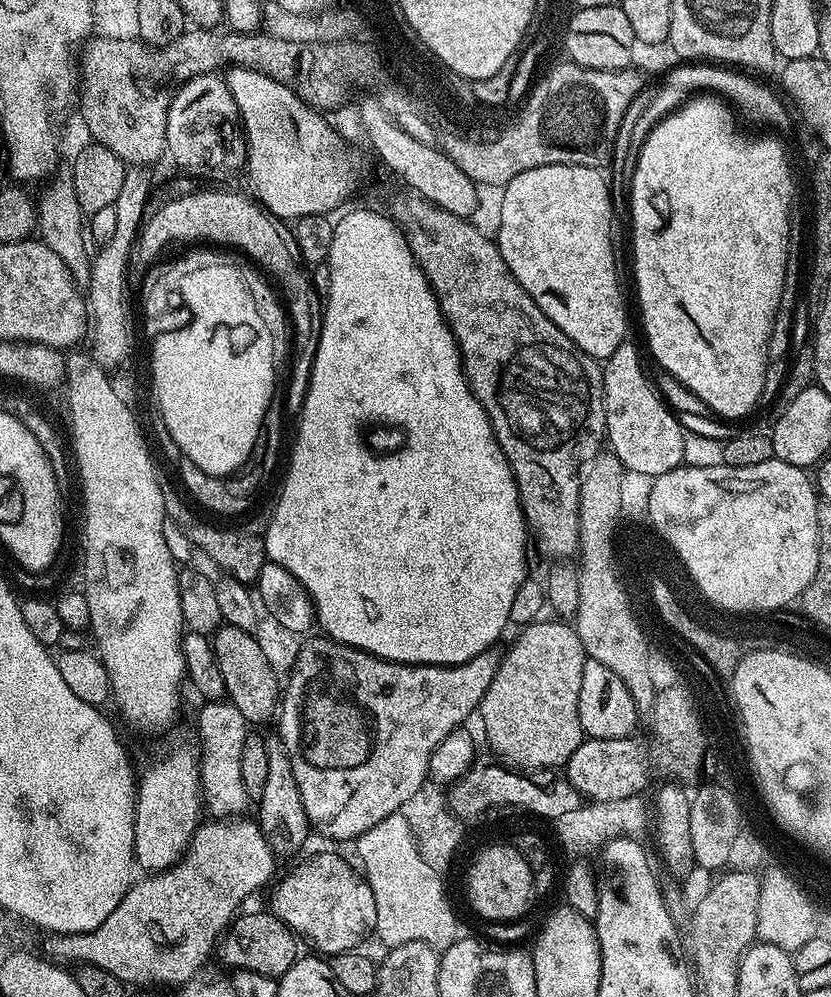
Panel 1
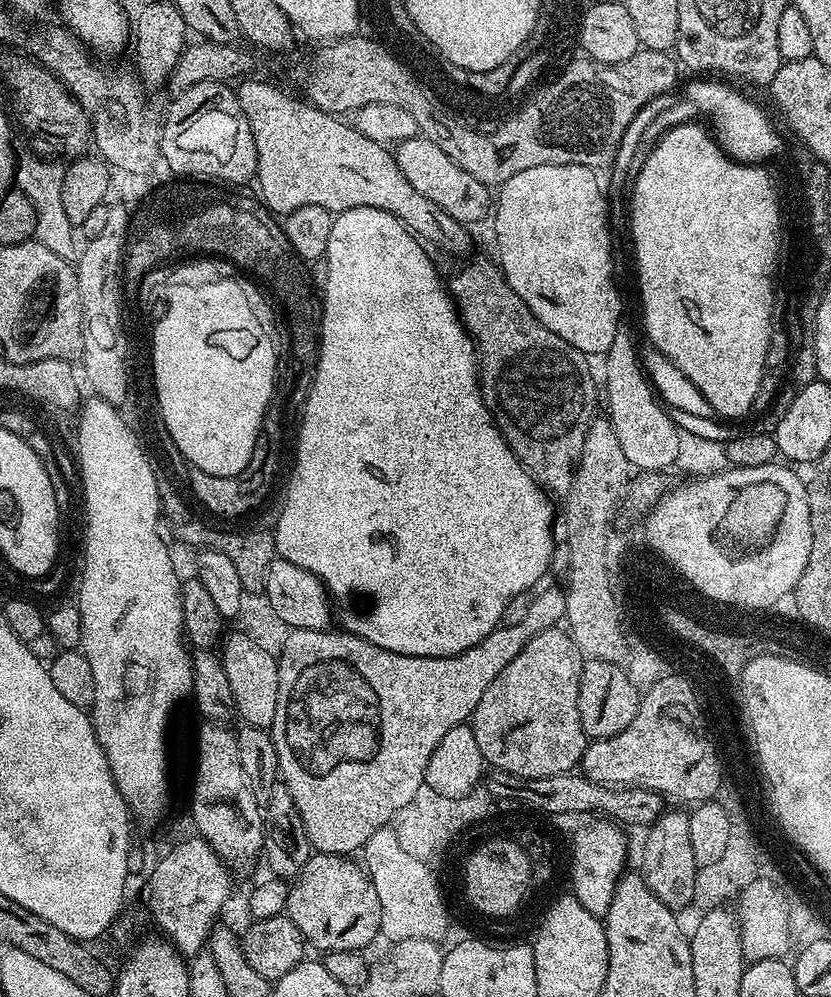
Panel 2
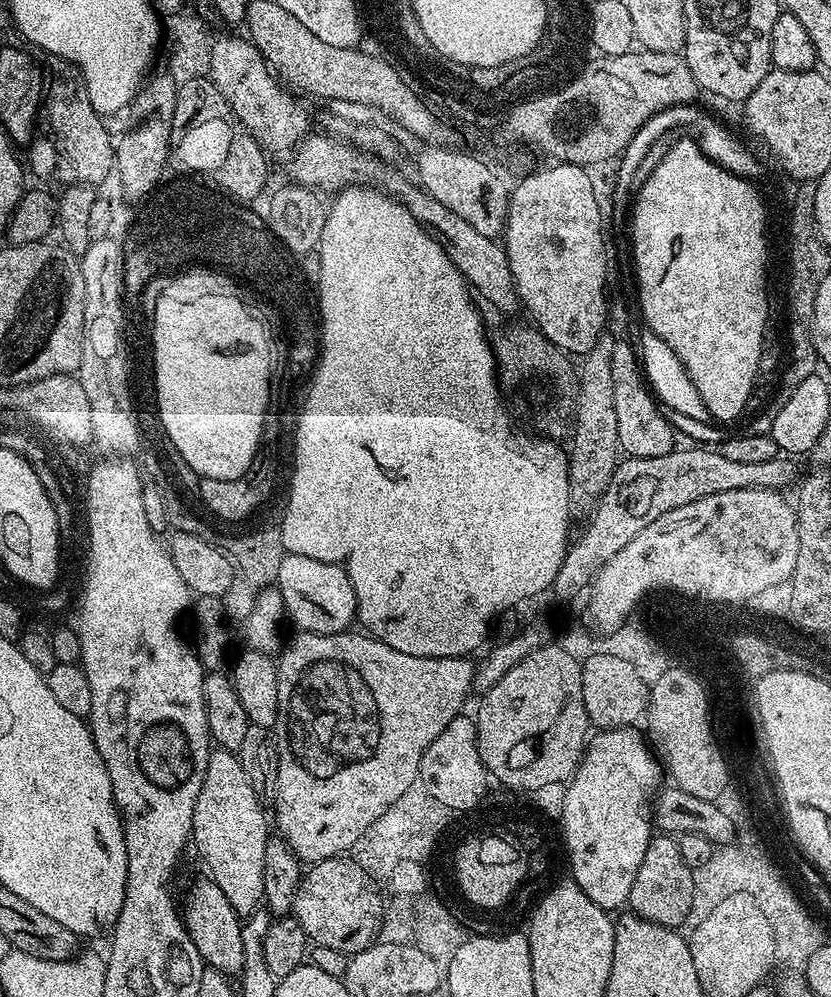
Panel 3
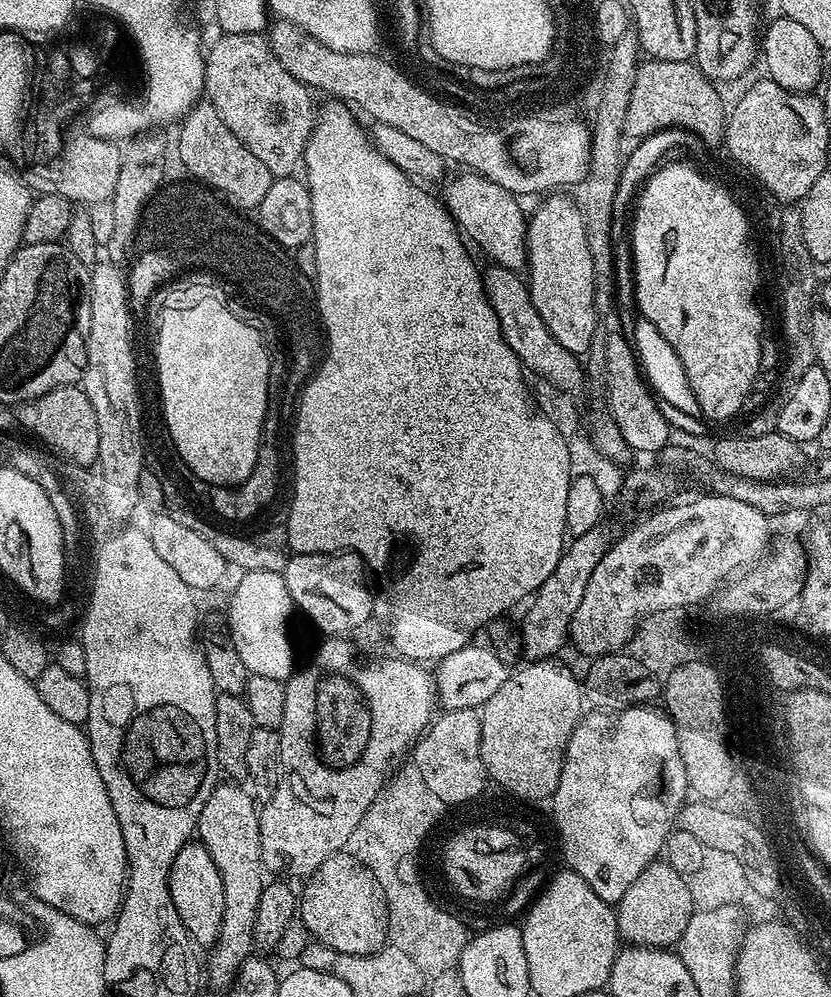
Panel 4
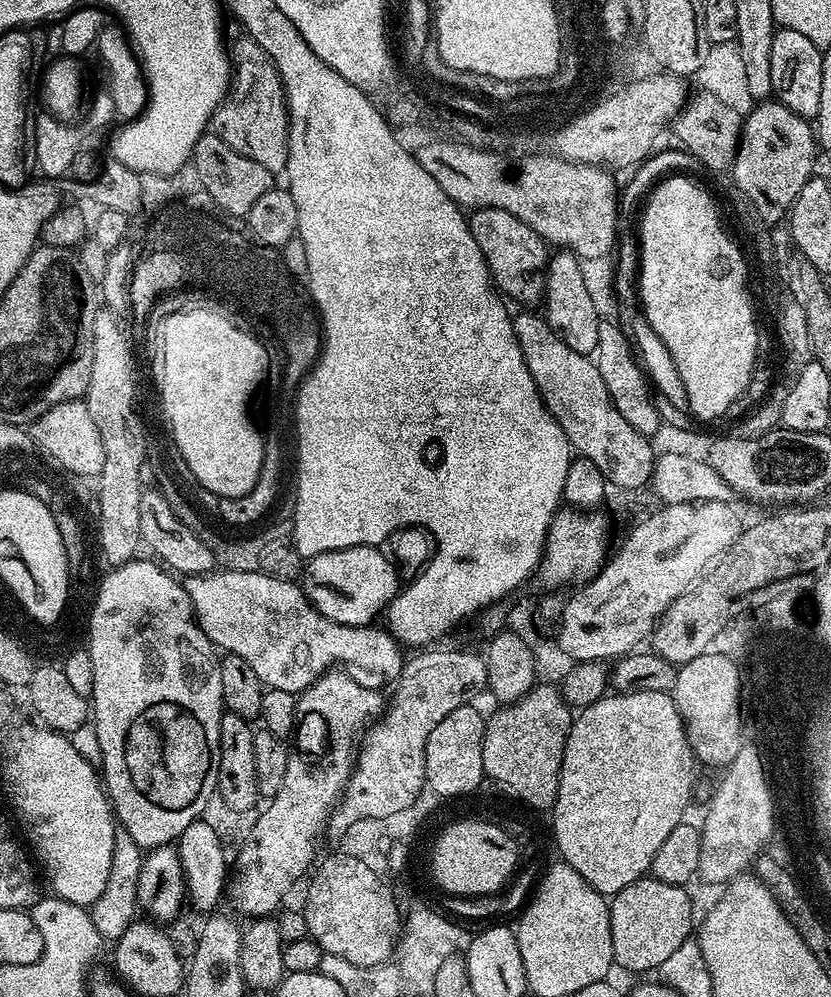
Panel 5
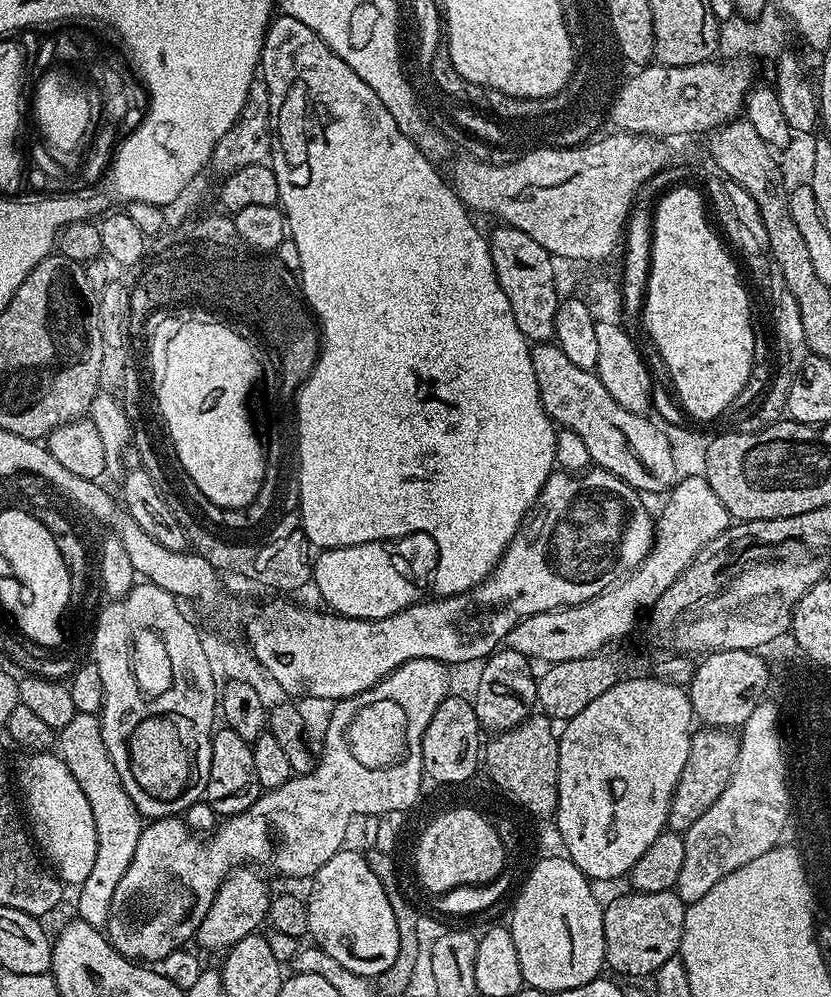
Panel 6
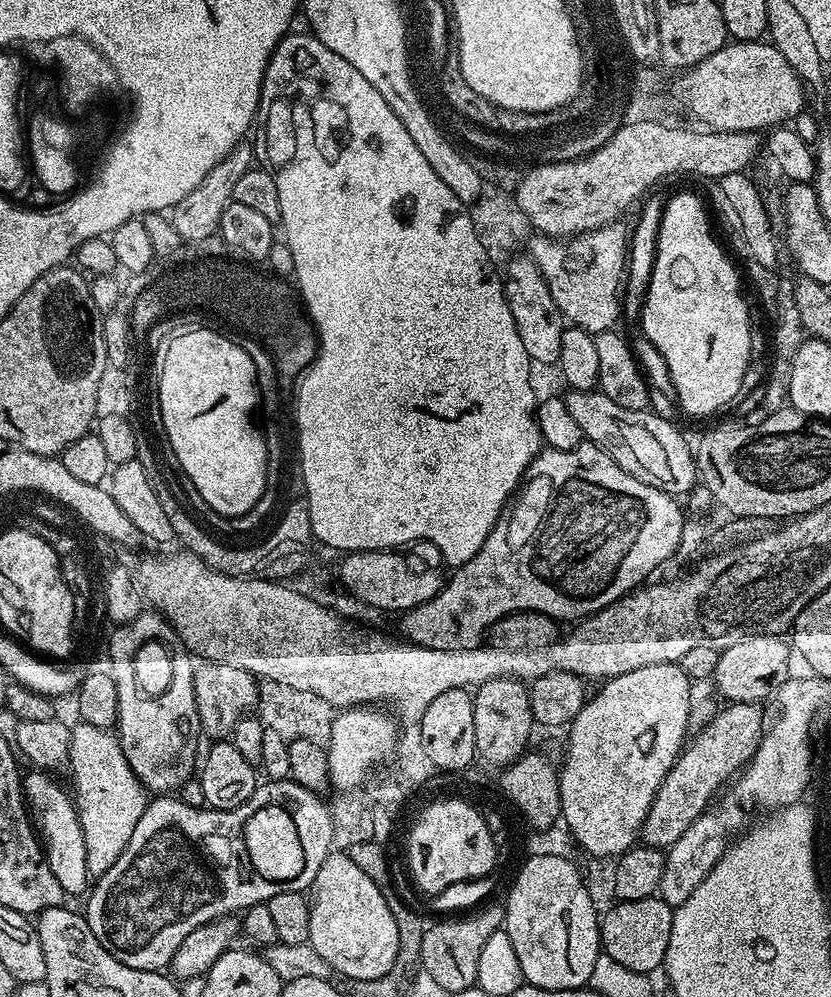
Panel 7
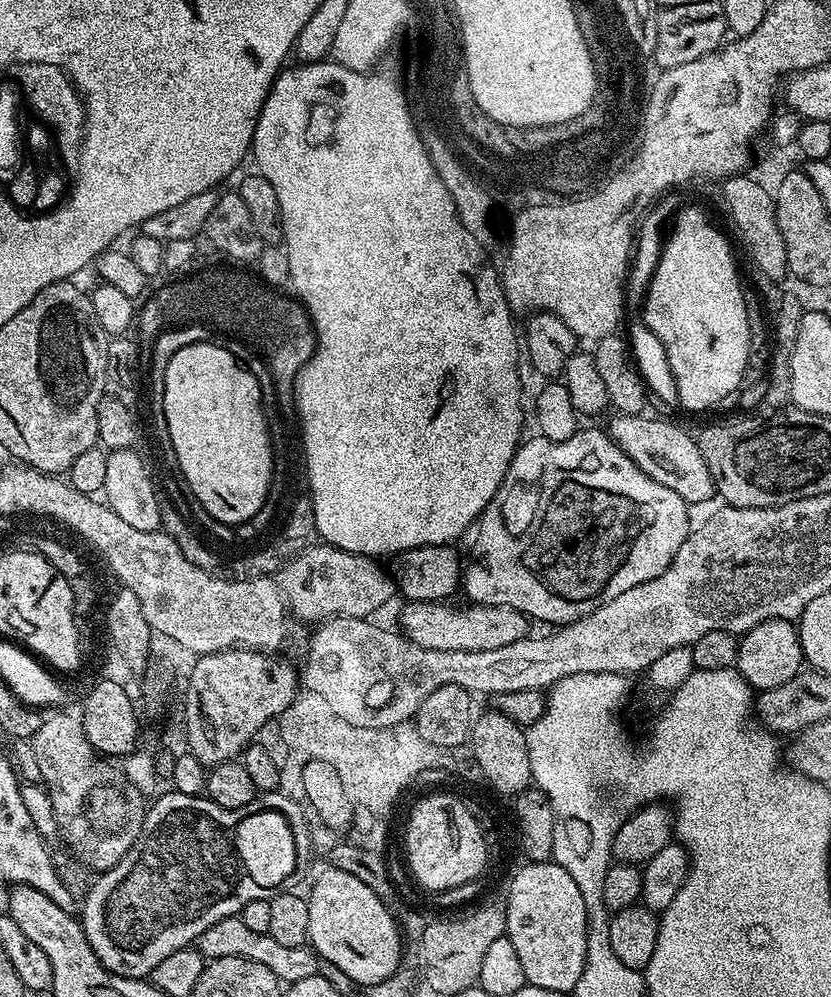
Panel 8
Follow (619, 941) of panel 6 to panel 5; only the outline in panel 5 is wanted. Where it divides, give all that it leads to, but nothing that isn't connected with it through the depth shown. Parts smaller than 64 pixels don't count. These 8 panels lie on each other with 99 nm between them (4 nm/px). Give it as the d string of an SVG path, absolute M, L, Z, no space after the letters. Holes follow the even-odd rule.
M641 878L630 886L611 897L608 905L610 914L610 942L612 943L612 959L615 967L625 968L628 972L648 972L659 970L662 962L682 946L693 935L694 920L692 924L692 900L688 897L689 889L679 884L662 882L651 878Z

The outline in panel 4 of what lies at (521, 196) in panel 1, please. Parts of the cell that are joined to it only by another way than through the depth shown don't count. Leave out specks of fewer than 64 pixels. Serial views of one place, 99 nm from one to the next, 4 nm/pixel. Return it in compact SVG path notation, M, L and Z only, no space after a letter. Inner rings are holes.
M548 194L543 197L544 200L536 208L536 213L527 217L528 224L528 262L526 265L526 283L528 286L528 293L534 302L534 310L538 310L538 314L542 314L542 322L546 322L546 326L550 330L550 334L554 334L554 338L558 338L558 342L562 342L562 346L566 346L566 350L570 350L573 354L584 354L588 351L590 340L593 337L594 326L596 320L595 308L595 286L598 275L598 265L596 260L592 257L593 245L588 242L586 234L586 226L584 225L583 216L580 213L579 206L571 195L556 196L560 194Z

